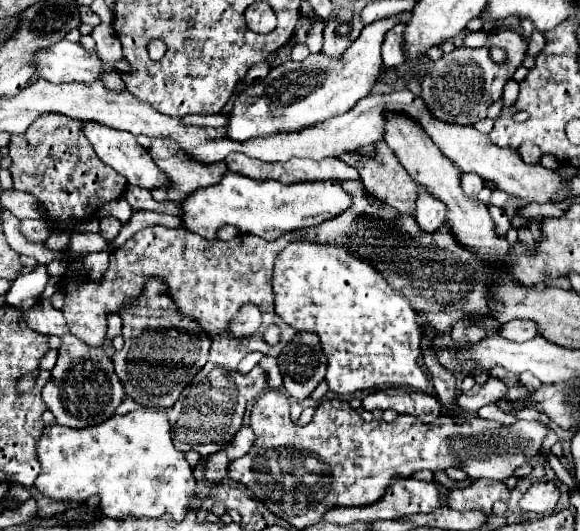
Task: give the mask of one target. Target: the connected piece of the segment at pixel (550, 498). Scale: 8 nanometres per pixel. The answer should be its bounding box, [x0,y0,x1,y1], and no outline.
[520,481,560,515]

